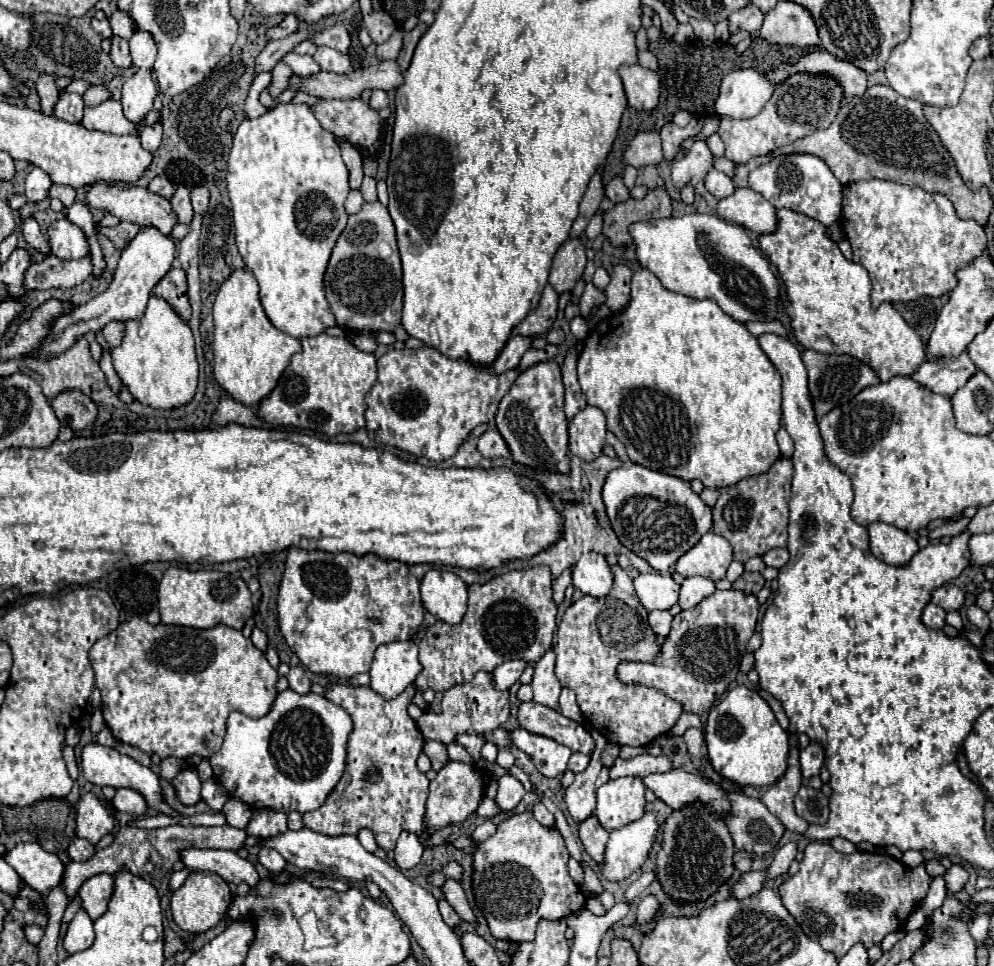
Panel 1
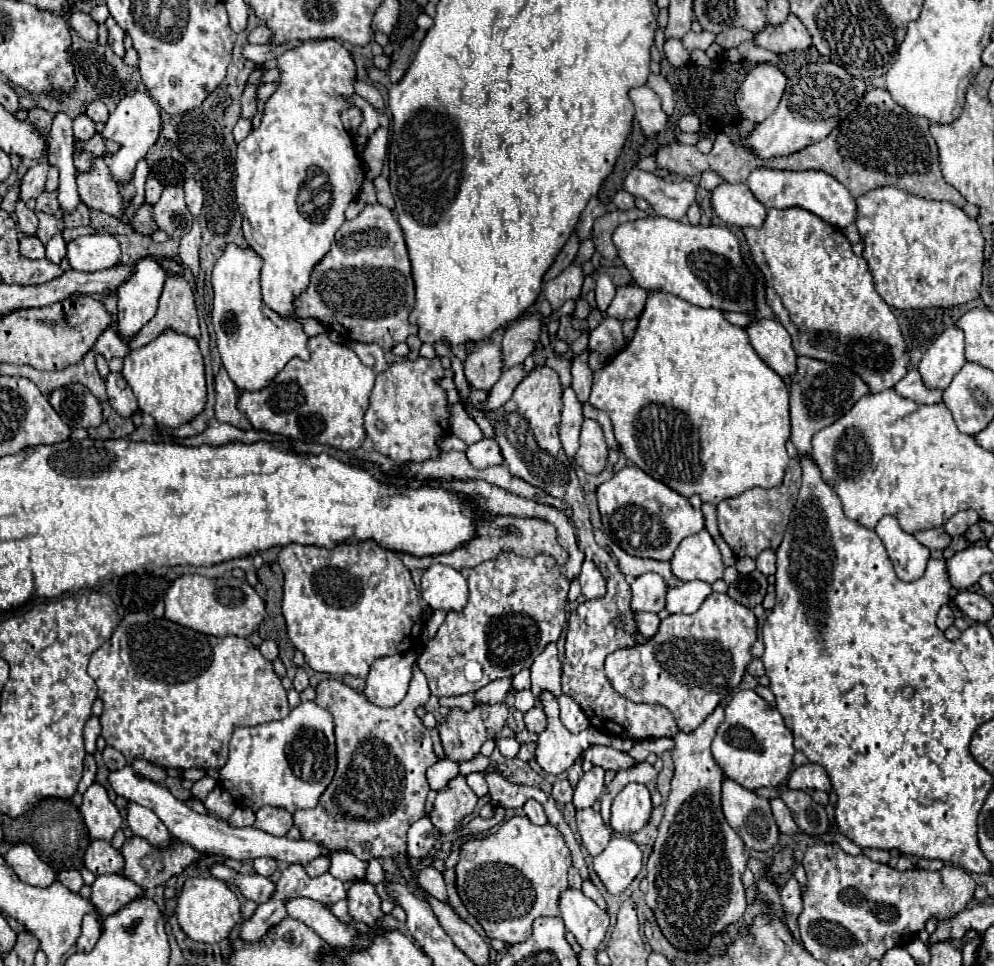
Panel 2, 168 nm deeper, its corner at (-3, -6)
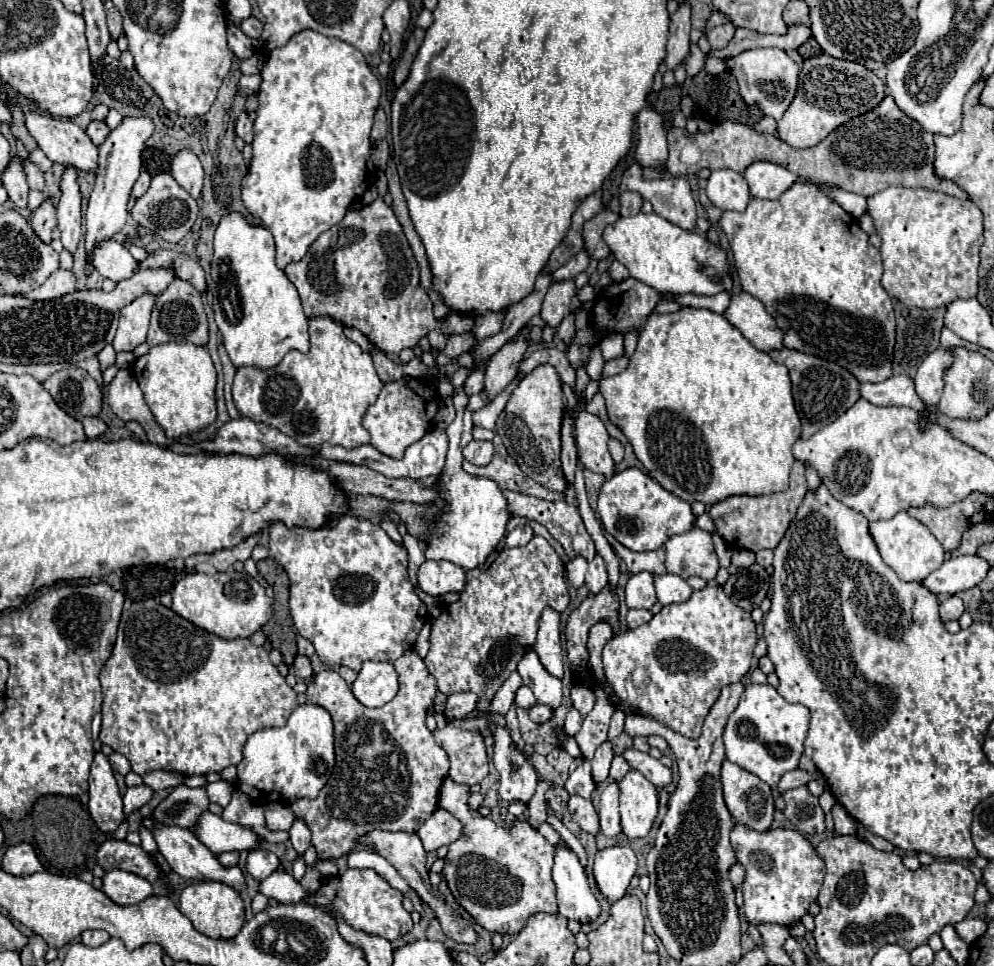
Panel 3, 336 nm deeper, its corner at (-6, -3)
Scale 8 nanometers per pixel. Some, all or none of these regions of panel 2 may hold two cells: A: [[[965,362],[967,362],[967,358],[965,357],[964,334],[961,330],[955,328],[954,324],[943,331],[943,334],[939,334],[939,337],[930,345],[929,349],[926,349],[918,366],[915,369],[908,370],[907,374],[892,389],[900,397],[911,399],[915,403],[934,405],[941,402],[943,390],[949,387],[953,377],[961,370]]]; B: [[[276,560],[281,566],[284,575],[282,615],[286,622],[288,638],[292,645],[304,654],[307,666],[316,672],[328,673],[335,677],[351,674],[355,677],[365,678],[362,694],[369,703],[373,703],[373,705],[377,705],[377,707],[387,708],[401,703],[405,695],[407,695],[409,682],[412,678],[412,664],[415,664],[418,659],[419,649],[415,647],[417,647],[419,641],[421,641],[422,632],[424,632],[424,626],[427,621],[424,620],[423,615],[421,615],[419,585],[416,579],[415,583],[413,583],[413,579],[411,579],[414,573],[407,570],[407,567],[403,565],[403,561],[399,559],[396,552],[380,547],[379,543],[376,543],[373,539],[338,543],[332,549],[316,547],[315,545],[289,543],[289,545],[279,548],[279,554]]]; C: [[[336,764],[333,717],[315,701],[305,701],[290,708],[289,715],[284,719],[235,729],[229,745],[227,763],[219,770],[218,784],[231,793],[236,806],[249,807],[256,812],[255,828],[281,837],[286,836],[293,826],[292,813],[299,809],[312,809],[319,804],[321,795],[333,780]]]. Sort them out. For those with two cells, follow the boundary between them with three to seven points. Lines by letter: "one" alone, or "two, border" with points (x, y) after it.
A: two, border (916, 367), (920, 379), (927, 387), (940, 388), (942, 390)
B: two, border (415, 648), (405, 652), (381, 656), (370, 666), (365, 678)
C: two, border (255, 811), (261, 806), (269, 804), (282, 807), (291, 814)

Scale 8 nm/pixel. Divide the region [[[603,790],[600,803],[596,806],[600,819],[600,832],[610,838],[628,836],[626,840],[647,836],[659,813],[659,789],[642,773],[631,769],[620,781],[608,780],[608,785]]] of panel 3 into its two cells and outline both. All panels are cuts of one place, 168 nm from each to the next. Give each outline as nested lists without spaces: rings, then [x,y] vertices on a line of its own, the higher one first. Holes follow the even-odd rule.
[[[634,769],[629,770],[618,784],[622,836],[628,836],[626,840],[644,838],[659,813],[659,789]]]
[[[608,780],[608,785],[603,790],[600,803],[596,806],[600,819],[600,832],[610,838],[622,836],[618,781]]]

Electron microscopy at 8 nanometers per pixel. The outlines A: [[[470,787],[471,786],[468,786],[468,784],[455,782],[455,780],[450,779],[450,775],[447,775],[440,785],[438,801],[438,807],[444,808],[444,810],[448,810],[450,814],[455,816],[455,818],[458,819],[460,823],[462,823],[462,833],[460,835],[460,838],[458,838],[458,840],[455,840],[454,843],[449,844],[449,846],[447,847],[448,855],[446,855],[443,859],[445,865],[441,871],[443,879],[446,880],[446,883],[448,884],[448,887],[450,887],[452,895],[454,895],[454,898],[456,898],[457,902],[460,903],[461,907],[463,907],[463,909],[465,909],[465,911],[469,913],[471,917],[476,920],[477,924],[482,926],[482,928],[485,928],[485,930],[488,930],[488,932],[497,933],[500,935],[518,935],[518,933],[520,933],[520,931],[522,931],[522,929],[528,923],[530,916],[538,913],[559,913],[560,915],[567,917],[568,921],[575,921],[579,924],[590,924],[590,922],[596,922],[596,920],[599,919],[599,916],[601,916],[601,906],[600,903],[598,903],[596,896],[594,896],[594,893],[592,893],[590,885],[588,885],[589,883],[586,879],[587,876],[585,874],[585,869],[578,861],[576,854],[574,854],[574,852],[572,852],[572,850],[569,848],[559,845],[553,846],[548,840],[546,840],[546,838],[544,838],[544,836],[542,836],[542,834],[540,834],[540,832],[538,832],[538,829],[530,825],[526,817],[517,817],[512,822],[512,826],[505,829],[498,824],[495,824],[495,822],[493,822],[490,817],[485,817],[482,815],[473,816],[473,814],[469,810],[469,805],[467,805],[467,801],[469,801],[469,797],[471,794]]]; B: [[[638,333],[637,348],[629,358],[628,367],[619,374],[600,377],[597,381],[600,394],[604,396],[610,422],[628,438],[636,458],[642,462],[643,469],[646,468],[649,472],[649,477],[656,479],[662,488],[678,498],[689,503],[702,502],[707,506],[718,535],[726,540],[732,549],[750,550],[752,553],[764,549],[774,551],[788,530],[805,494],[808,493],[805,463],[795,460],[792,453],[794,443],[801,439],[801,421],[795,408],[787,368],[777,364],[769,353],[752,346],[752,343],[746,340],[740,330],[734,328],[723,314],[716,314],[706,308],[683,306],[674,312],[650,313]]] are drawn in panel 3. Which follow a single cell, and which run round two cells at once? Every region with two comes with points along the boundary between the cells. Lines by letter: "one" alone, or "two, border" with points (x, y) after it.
A: two, border (555, 846), (551, 875), (556, 889), (558, 912)
B: two, border (795, 460), (784, 490), (758, 495), (734, 494), (708, 508)

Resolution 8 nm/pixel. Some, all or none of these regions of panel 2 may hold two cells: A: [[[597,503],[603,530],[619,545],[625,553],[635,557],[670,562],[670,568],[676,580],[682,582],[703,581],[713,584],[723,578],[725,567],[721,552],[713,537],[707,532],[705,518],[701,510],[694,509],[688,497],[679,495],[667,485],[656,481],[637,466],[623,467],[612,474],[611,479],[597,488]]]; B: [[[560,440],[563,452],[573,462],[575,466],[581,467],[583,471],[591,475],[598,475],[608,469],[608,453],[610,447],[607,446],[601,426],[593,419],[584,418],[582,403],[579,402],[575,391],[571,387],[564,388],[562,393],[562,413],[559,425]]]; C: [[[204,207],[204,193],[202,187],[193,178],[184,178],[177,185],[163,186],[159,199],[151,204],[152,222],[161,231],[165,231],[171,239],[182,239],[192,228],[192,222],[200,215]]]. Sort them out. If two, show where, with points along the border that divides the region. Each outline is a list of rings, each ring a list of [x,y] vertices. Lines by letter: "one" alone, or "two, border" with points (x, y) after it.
A: two, border (703, 527), (701, 530), (687, 536), (674, 549), (670, 556), (670, 561)
B: two, border (584, 418), (579, 433), (579, 446), (574, 454), (573, 462)
C: two, border (181, 183), (184, 201), (188, 210), (195, 218)

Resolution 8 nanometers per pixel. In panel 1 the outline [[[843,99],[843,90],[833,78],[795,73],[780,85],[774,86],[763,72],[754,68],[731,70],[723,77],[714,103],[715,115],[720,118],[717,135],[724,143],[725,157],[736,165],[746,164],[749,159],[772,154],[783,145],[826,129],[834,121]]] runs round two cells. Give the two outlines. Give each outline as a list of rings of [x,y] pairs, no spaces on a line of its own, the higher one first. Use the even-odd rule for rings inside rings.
[[[754,68],[731,70],[723,77],[715,100],[718,118],[744,120],[755,117],[770,100],[775,86]]]
[[[795,73],[775,86],[770,100],[755,117],[744,120],[729,117],[719,119],[717,135],[724,143],[725,157],[736,165],[746,164],[749,159],[772,154],[783,145],[826,129],[834,121],[843,99],[843,90],[833,78]]]

